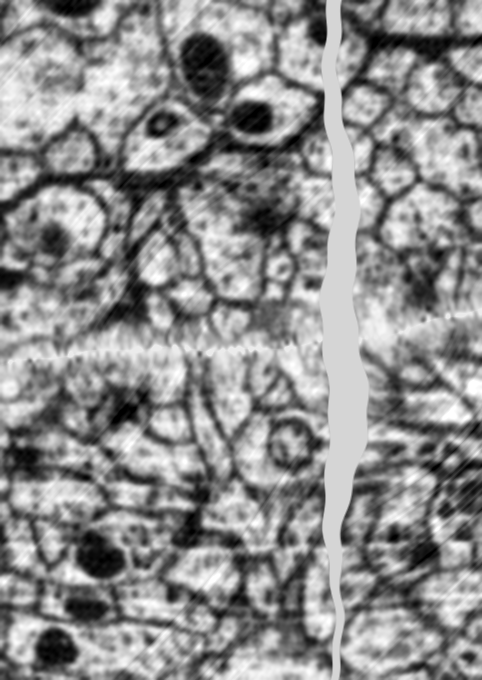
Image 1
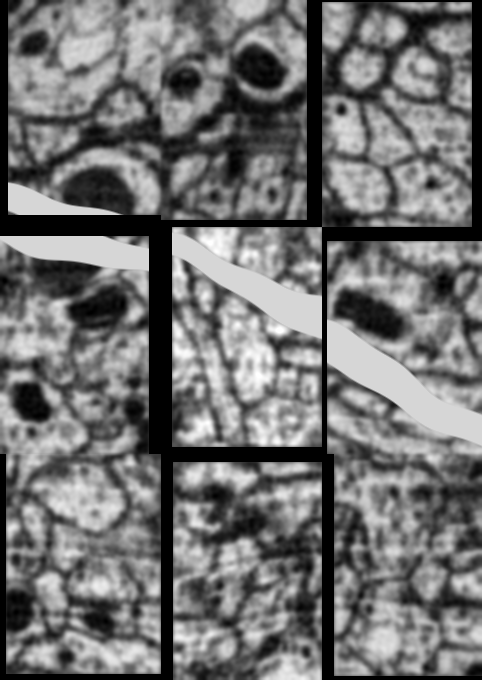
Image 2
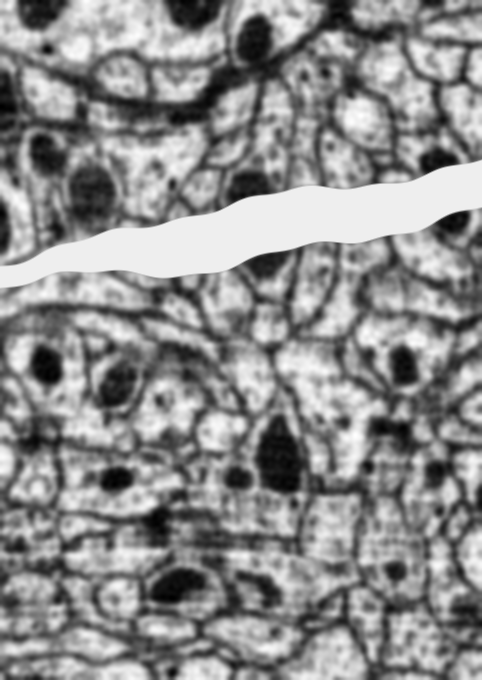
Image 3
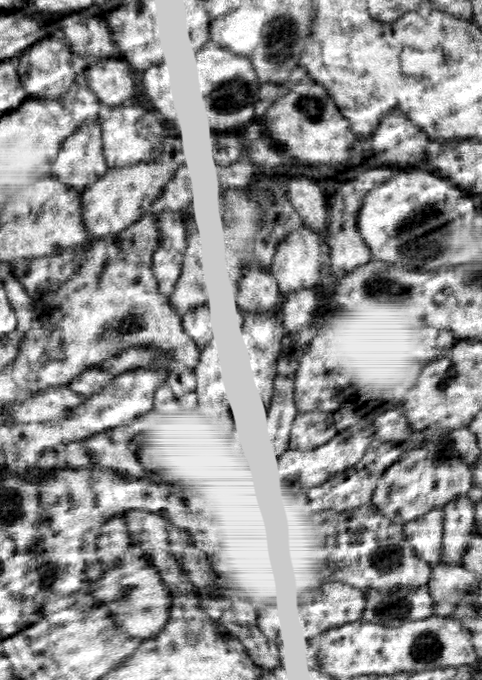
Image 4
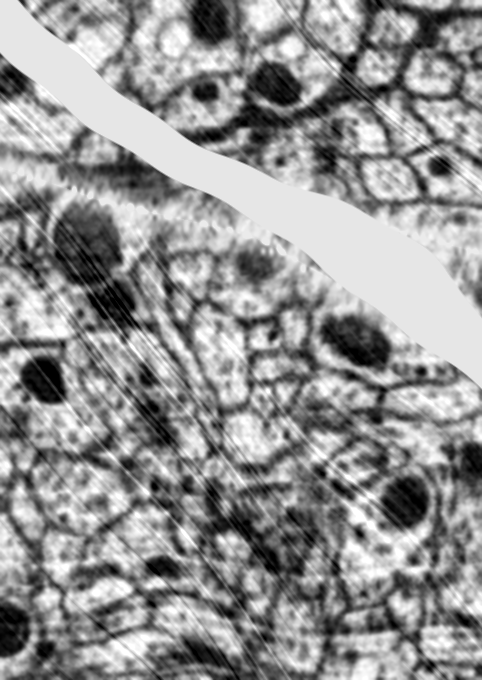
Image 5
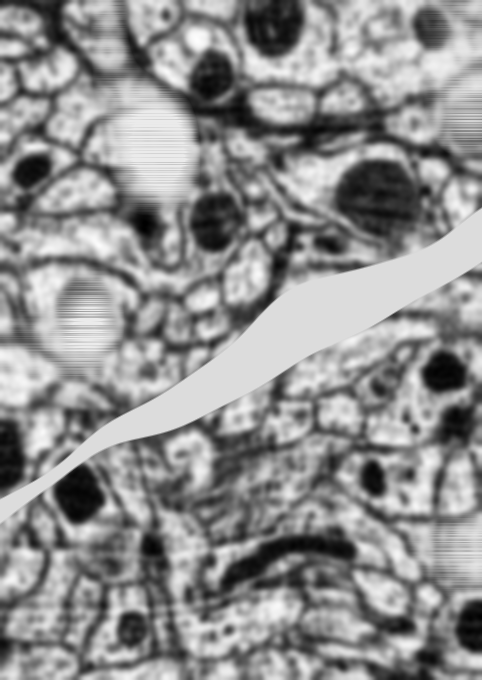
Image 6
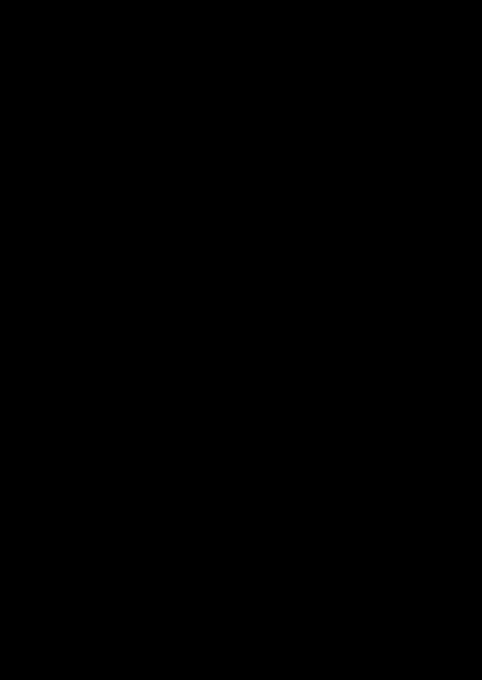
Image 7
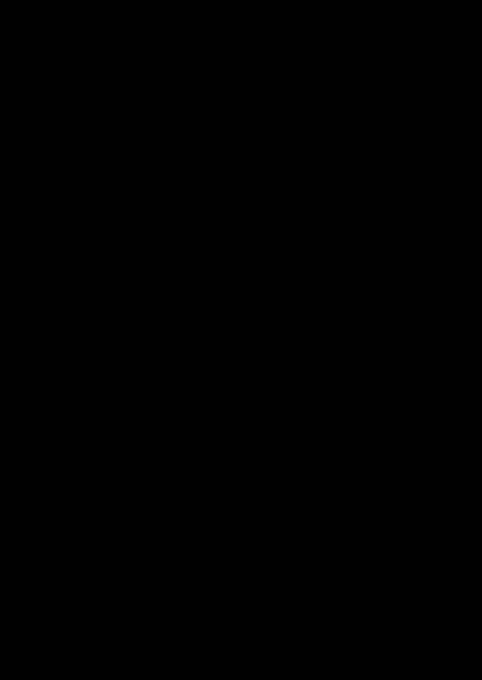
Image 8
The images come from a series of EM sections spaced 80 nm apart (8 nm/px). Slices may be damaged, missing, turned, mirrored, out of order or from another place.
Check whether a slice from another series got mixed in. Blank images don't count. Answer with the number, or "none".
none

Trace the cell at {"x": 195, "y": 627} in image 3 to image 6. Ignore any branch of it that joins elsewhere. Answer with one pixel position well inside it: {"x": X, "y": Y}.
{"x": 340, "y": 623}

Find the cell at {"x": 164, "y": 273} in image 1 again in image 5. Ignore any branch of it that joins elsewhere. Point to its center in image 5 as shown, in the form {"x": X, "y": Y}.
{"x": 191, "y": 272}

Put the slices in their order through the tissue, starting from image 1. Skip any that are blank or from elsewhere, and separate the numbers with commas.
1, 4, 2, 5, 6, 3

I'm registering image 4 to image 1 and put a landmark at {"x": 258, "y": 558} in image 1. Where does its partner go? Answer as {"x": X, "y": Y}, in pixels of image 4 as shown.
{"x": 215, "y": 559}

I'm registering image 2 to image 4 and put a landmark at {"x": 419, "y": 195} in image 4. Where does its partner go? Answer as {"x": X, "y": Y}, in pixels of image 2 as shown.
{"x": 98, "y": 170}

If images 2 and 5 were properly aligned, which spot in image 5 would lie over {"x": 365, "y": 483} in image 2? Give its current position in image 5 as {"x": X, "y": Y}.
{"x": 336, "y": 507}

